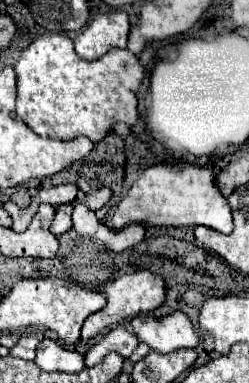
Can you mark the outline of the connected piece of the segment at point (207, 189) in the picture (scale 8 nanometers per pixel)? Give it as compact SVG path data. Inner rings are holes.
M156 164L146 168L116 206L112 224L116 230L128 224L144 226L210 226L230 234L232 214L226 198L214 182L214 172L194 164Z

